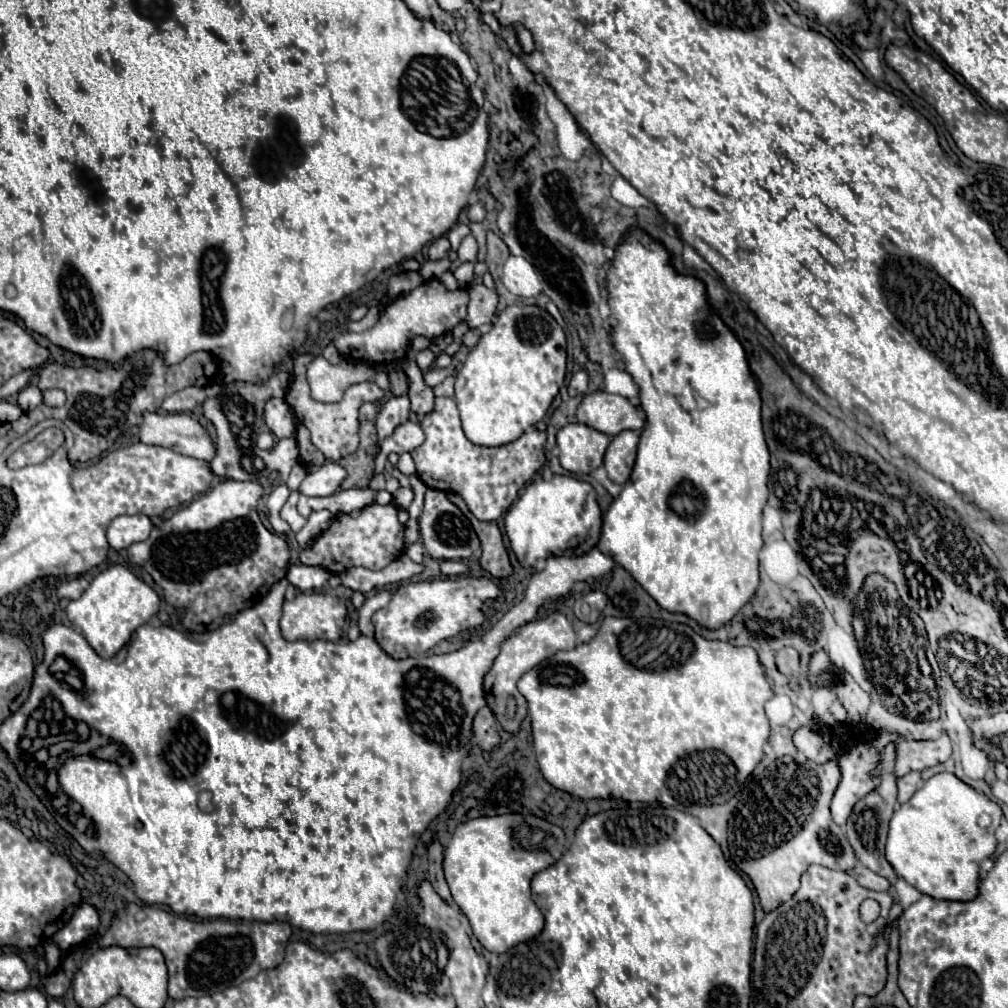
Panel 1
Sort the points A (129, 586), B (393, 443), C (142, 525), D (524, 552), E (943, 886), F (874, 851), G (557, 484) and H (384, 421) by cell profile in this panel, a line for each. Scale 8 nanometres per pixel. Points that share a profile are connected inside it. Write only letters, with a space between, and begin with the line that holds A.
A
B
C
D G
E
F
H

